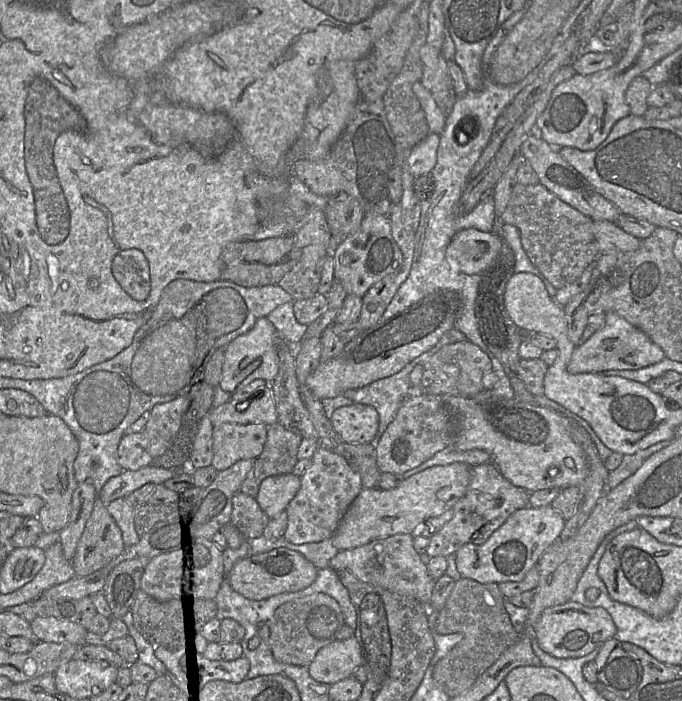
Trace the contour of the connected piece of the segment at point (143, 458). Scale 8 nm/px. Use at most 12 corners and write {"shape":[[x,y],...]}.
{"shape":[[187,395],[156,404],[117,449],[125,469],[153,463],[171,444]]}

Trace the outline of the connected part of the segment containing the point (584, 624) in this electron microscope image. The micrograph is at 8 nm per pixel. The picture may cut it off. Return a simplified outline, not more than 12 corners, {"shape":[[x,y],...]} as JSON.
{"shape":[[568,601],[533,627],[556,658],[586,656],[617,628],[603,608]]}

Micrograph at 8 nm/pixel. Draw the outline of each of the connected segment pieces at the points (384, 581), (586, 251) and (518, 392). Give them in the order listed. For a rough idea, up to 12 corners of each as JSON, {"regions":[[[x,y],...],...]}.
{"regions":[[[411,534],[339,551],[335,571],[429,606],[435,585]],[[540,183],[500,222],[556,290],[601,254],[593,220]],[[503,242],[480,274],[477,331],[500,361],[515,398],[535,403],[517,376],[521,329],[504,303],[515,255]]]}

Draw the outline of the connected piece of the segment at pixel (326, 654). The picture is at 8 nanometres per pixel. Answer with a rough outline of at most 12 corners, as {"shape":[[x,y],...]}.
{"shape":[[352,636],[320,649],[307,668],[333,685],[362,664]]}

